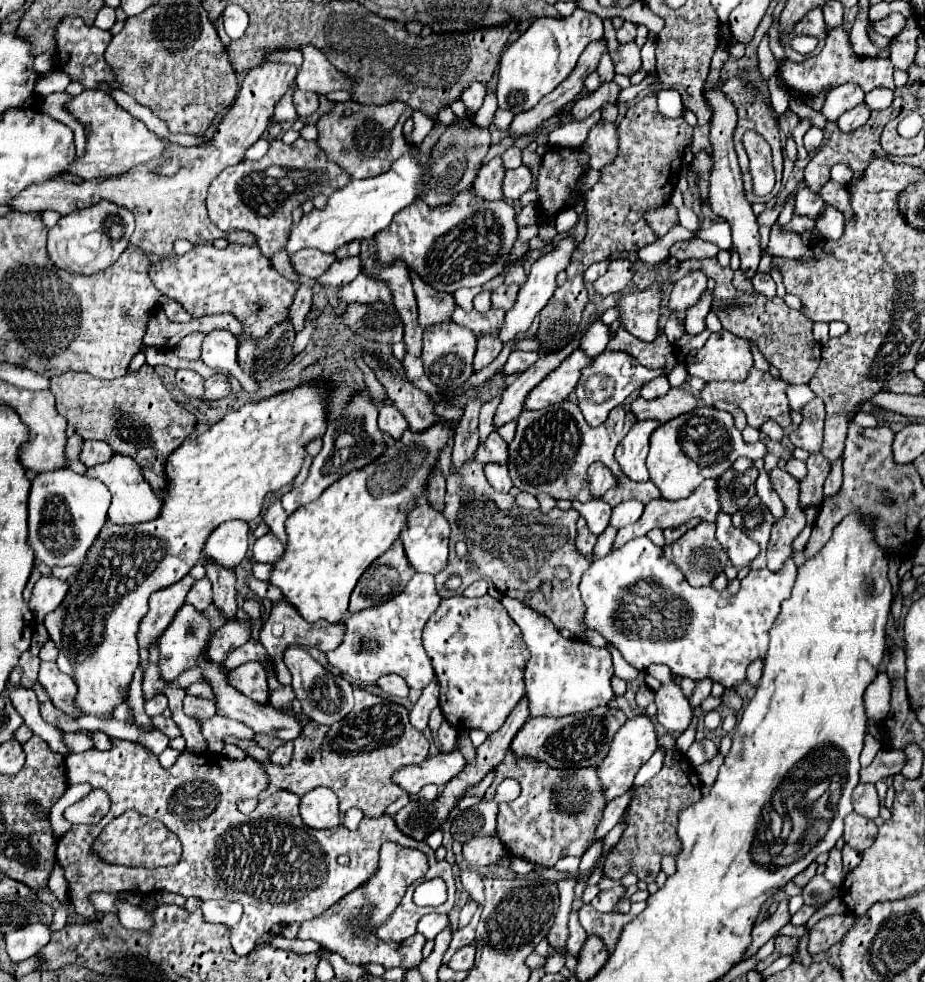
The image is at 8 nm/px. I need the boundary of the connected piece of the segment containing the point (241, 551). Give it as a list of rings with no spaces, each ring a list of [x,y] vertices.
[[[233,520],[221,524],[205,542],[203,554],[213,564],[235,570],[247,552],[247,522]]]

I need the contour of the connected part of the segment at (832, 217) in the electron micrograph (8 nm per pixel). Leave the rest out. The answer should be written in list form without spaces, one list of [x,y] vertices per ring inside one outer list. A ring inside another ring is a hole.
[[[827,206],[823,212],[823,218],[817,220],[817,228],[821,230],[825,240],[839,240],[845,230],[845,218],[837,208]]]

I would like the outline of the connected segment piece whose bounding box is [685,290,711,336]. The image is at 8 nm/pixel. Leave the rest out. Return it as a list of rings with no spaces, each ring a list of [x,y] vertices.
[[[709,290],[703,294],[703,300],[687,314],[687,320],[685,320],[685,332],[695,336],[699,332],[705,330],[705,316],[709,314],[711,310],[711,294]]]

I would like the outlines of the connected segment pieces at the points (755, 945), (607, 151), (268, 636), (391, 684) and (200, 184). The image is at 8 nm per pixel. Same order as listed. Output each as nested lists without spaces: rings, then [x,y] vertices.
[[[781,900],[779,906],[777,906],[777,910],[775,910],[775,914],[773,914],[771,918],[763,920],[761,924],[755,924],[755,928],[753,928],[753,942],[751,942],[751,946],[747,948],[747,958],[751,958],[769,938],[777,936],[777,932],[779,932],[785,924],[789,924],[791,914],[789,914],[789,906],[787,906],[787,904],[789,904],[789,900]]]
[[[599,120],[591,130],[583,144],[583,150],[591,156],[589,164],[595,170],[605,168],[611,164],[619,150],[619,136],[617,136],[617,122],[603,122]]]
[[[277,602],[271,606],[269,616],[259,632],[259,642],[267,648],[271,660],[273,660],[273,666],[275,666],[277,680],[283,686],[292,682],[292,676],[283,661],[283,652],[287,646],[315,646],[321,652],[329,652],[329,650],[335,650],[337,644],[341,644],[341,640],[343,640],[343,624],[327,624],[323,620],[319,620],[315,624],[307,624],[299,616],[299,612],[295,612],[295,608],[291,608],[287,602]]]
[[[387,674],[379,680],[379,688],[387,694],[393,694],[393,696],[401,696],[401,698],[407,698],[409,696],[409,686],[407,682],[397,676],[397,674]]]
[[[265,60],[263,64],[259,64],[257,68],[253,68],[243,84],[241,84],[241,90],[237,94],[237,100],[235,100],[235,106],[227,112],[227,116],[221,120],[221,124],[217,126],[217,132],[213,134],[211,138],[211,144],[209,146],[203,146],[203,148],[183,148],[179,144],[169,144],[167,146],[167,156],[165,158],[171,158],[173,154],[179,152],[179,156],[189,154],[191,156],[191,162],[185,162],[181,172],[175,174],[173,178],[155,178],[151,174],[151,168],[153,164],[139,164],[137,168],[133,168],[131,172],[125,172],[123,176],[113,176],[113,178],[95,178],[95,180],[83,180],[83,182],[69,182],[69,180],[63,180],[63,178],[55,178],[55,180],[47,180],[47,182],[41,182],[41,184],[31,184],[27,186],[23,192],[19,192],[19,196],[11,198],[7,202],[7,206],[15,212],[43,212],[43,210],[55,210],[59,212],[61,216],[65,214],[71,214],[75,210],[81,210],[81,208],[87,208],[99,200],[109,200],[109,202],[115,202],[119,206],[125,206],[129,208],[131,212],[135,212],[135,234],[131,236],[131,244],[147,254],[155,254],[159,258],[163,256],[169,256],[173,252],[173,242],[177,238],[185,238],[193,244],[203,244],[203,242],[213,242],[217,238],[227,238],[229,242],[243,242],[245,245],[254,246],[256,245],[255,240],[247,234],[247,232],[219,232],[215,228],[215,224],[211,224],[211,220],[207,218],[207,208],[205,208],[205,196],[207,196],[207,188],[211,184],[211,180],[227,166],[231,164],[237,164],[241,162],[241,158],[245,156],[245,150],[255,144],[263,132],[267,130],[271,118],[273,118],[273,108],[277,104],[277,100],[291,88],[293,80],[295,80],[295,72],[297,72],[297,66],[293,64],[287,64],[287,62],[273,62],[273,60]]]

